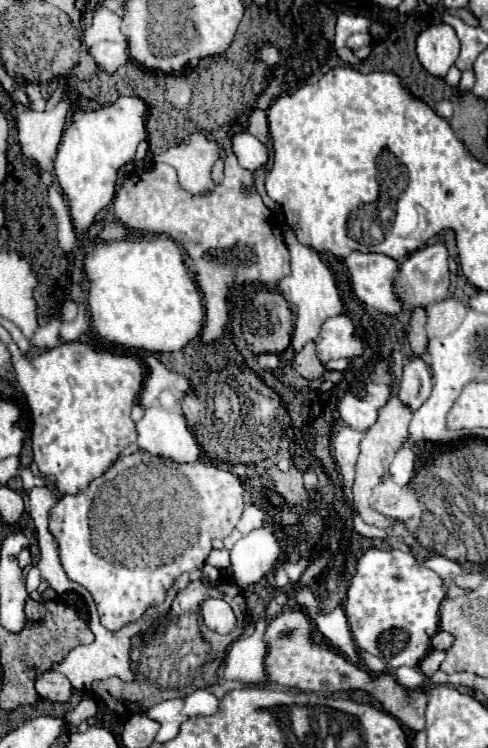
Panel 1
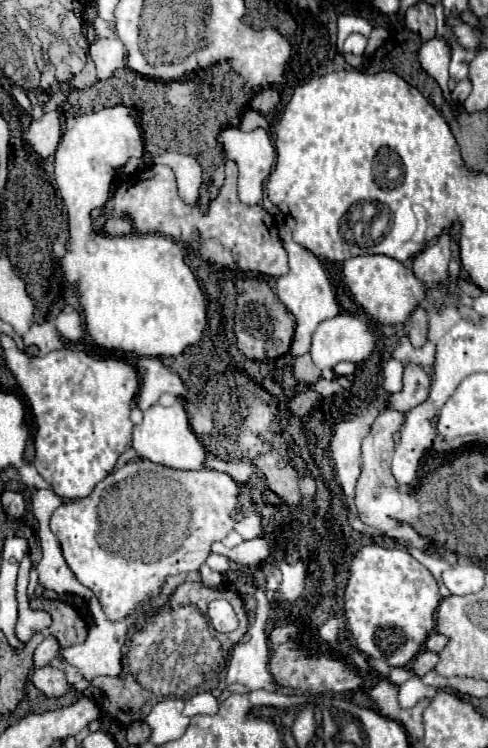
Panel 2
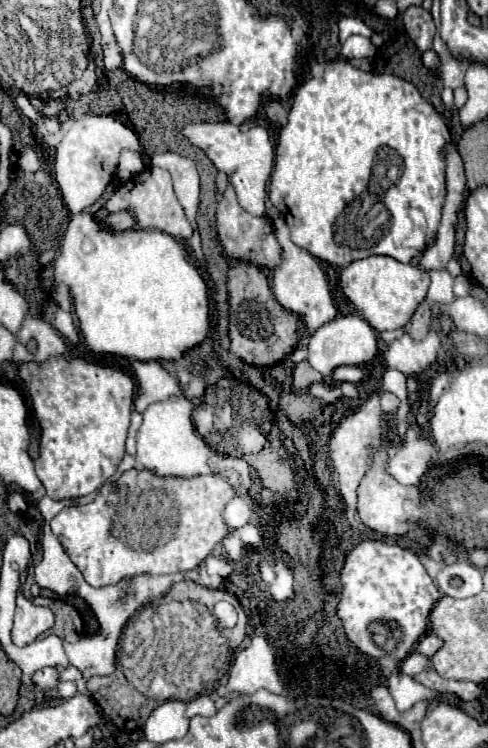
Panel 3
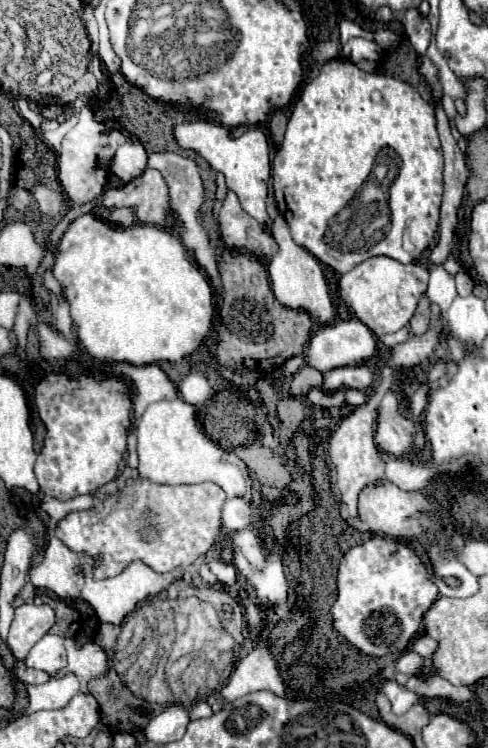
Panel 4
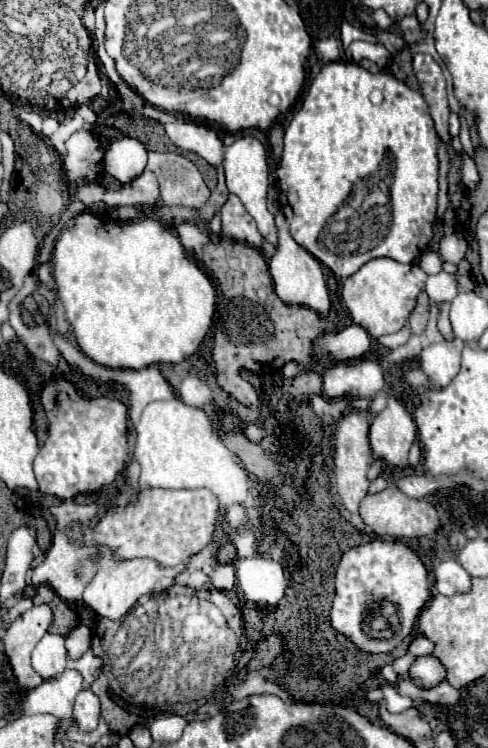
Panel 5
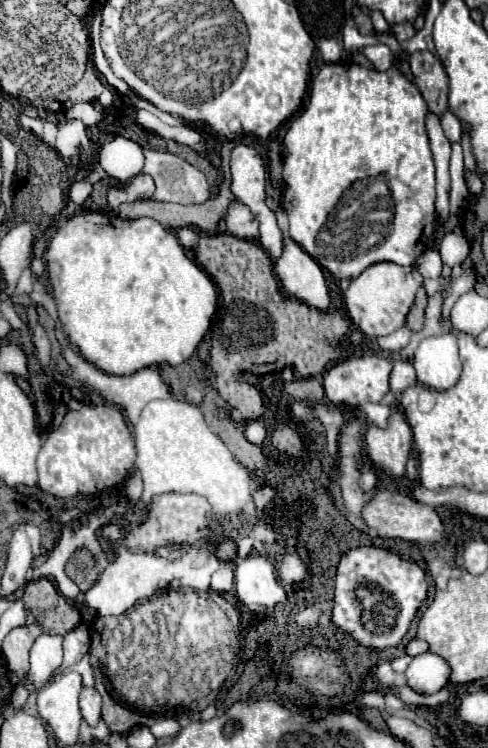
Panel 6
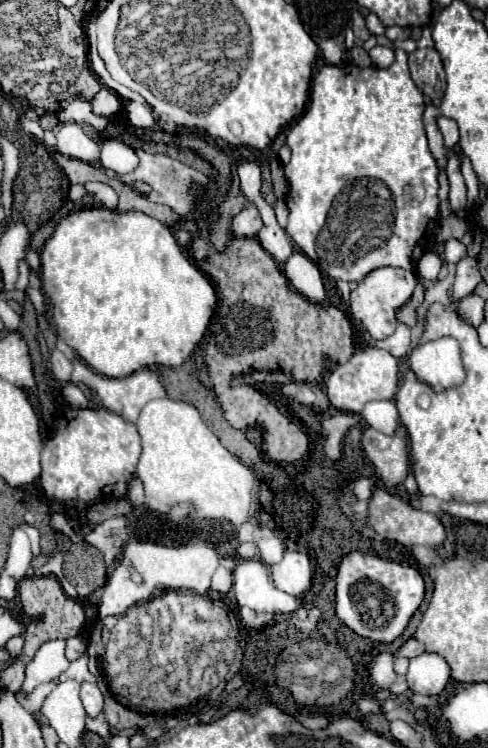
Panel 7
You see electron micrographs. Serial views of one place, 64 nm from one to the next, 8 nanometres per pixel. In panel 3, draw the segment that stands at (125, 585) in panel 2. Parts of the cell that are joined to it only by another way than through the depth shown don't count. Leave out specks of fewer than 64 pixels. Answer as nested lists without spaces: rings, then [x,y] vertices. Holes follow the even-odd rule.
[[[130,470],[124,472],[116,482],[104,484],[94,502],[76,508],[64,508],[56,520],[52,520],[52,532],[66,548],[66,552],[80,564],[84,578],[92,586],[116,584],[122,578],[136,574],[174,574],[198,568],[212,548],[224,540],[228,526],[222,518],[222,510],[228,500],[234,498],[234,490],[228,488],[226,480],[218,476],[198,476],[192,480],[160,480],[152,472]]]

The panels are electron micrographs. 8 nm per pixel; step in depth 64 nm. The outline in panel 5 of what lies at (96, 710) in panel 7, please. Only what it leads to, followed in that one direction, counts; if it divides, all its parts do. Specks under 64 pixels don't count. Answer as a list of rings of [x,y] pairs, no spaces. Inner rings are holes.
[[[82,690],[74,704],[76,712],[76,726],[82,732],[90,732],[98,726],[100,720],[100,700],[92,690]]]

